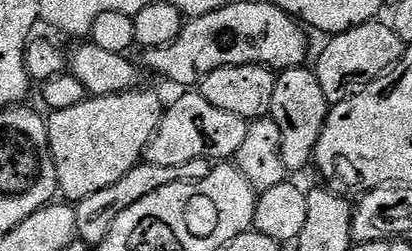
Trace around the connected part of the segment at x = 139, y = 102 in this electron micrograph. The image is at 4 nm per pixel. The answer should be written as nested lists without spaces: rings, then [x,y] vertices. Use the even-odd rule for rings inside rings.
[[[144,89],[89,96],[82,104],[74,104],[74,108],[54,110],[47,115],[50,148],[54,164],[58,168],[59,193],[65,194],[69,203],[75,204],[90,196],[90,192],[99,192],[101,188],[110,188],[110,184],[118,184],[118,180],[122,180],[122,176],[126,176],[130,168],[140,165],[166,109],[165,103],[160,103],[160,98],[154,91]]]

